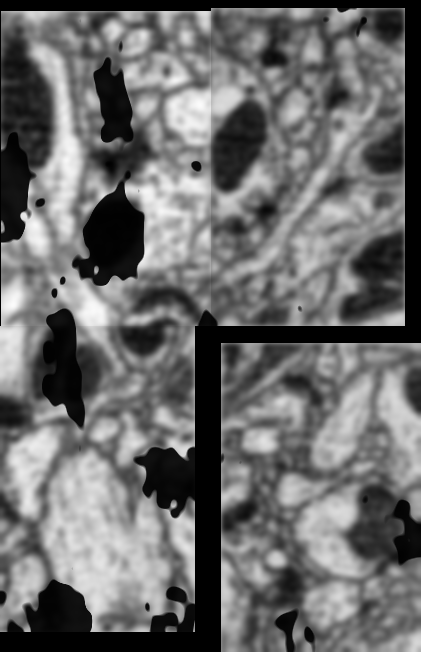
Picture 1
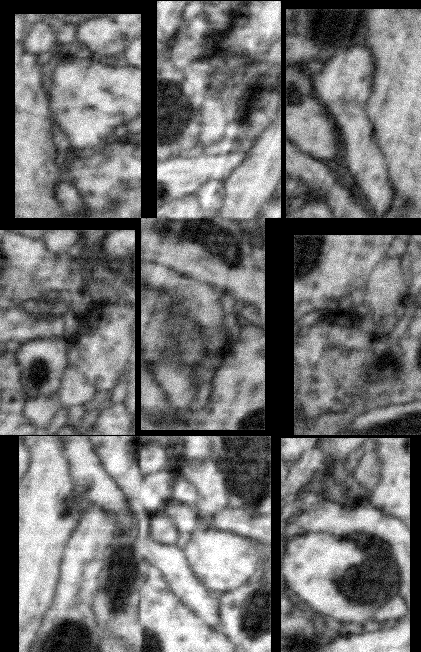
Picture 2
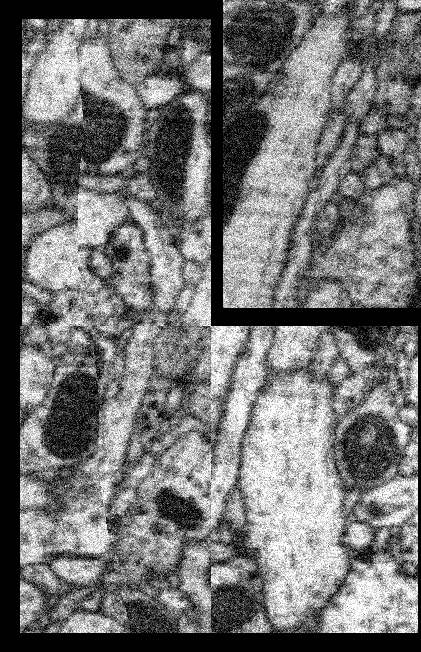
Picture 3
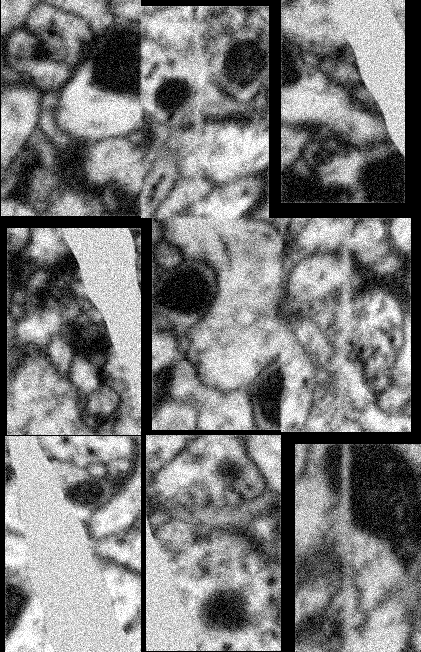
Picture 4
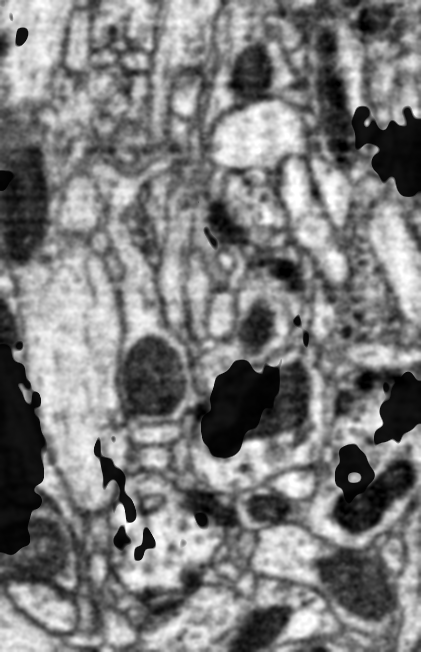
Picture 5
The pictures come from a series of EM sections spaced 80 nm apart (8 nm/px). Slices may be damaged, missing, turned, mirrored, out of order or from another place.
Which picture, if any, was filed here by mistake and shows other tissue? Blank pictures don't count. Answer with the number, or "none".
4

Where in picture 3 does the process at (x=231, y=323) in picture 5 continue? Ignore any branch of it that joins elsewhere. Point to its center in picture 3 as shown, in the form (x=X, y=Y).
(x=32, y=371)

